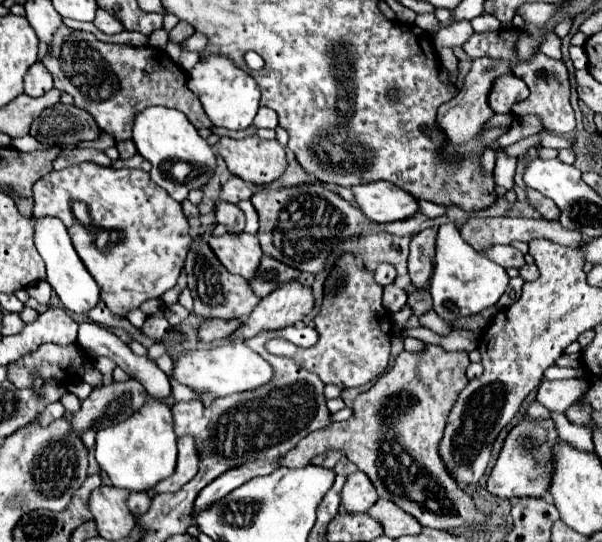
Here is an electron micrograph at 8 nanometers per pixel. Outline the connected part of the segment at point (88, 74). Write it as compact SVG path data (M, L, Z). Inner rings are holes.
M62 27L56 31L50 43L48 55L42 59L46 69L54 77L54 87L74 97L74 105L86 109L106 133L112 133L116 141L132 137L134 117L150 105L166 105L182 111L194 127L212 127L200 99L190 91L186 71L174 63L166 51L144 45L112 45L98 41L92 33L74 31Z

